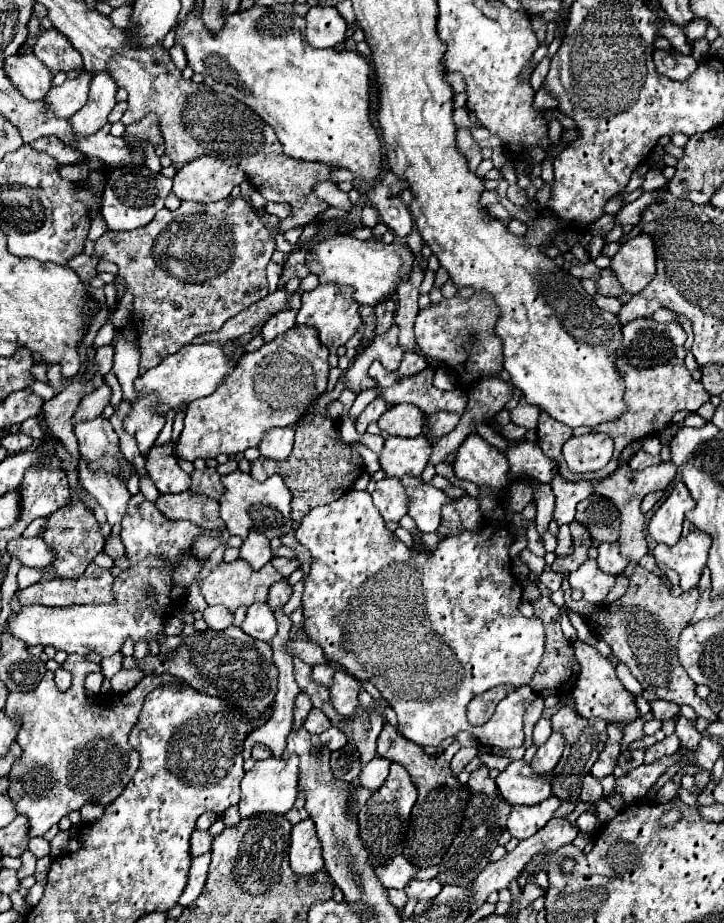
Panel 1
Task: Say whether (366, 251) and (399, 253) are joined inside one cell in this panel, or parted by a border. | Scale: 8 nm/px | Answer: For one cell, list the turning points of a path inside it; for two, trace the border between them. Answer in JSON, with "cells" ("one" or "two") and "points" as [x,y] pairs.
{"cells":"one","points":[[383,253]]}

